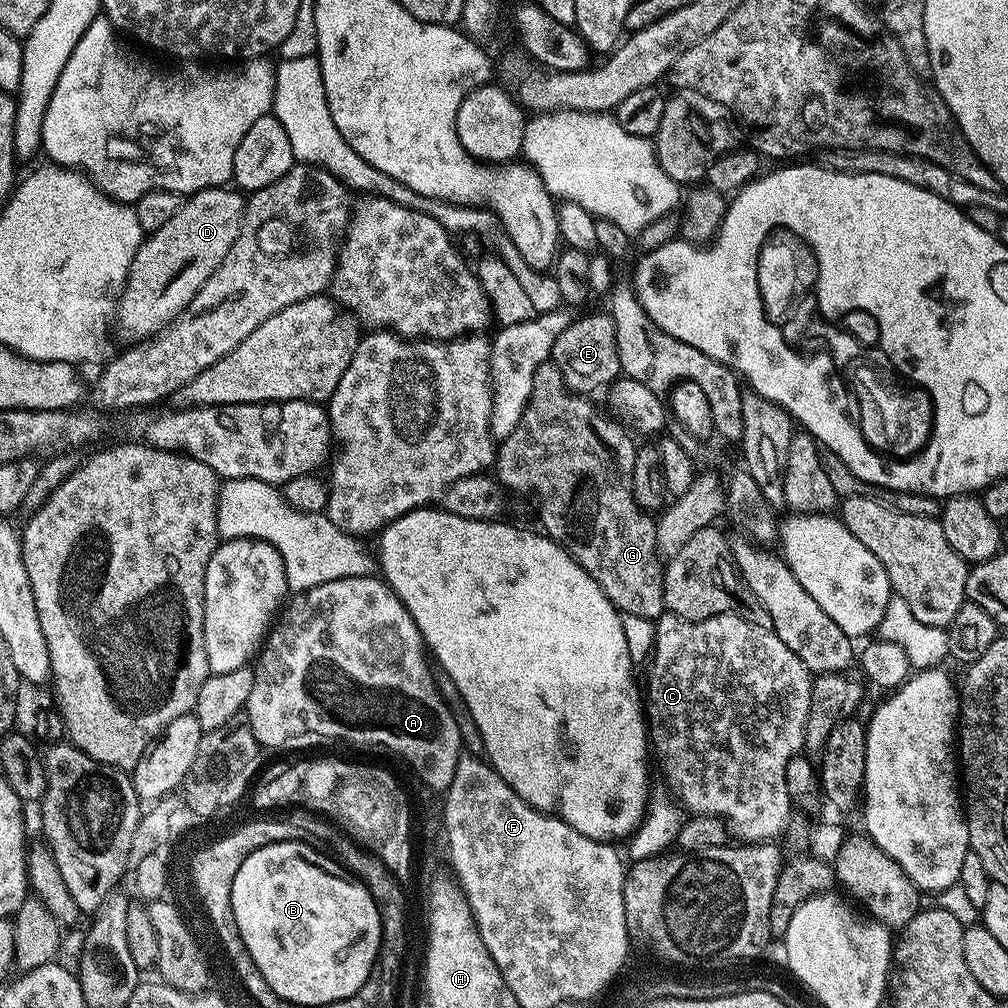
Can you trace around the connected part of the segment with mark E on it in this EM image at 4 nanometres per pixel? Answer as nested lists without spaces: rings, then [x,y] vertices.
[[[603,314],[603,316],[584,316],[581,320],[573,319],[566,326],[566,330],[562,330],[558,334],[553,344],[550,360],[560,372],[561,381],[567,391],[573,394],[592,394],[588,392],[602,387],[603,384],[605,386],[611,385],[621,375],[618,346],[615,345],[616,324],[617,321],[613,320],[608,314]]]

